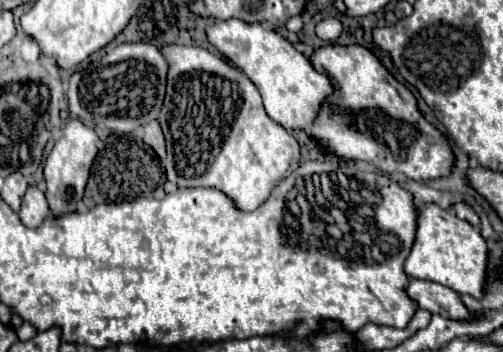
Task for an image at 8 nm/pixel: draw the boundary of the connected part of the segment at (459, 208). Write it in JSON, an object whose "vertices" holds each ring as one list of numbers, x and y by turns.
{"vertices":[[456,204,454,206,454,212,456,212,456,216,458,218,462,218,462,220,466,220,466,222,470,222,474,228,478,228,478,216,474,214,474,210,470,208,470,206,466,206,466,204]]}

